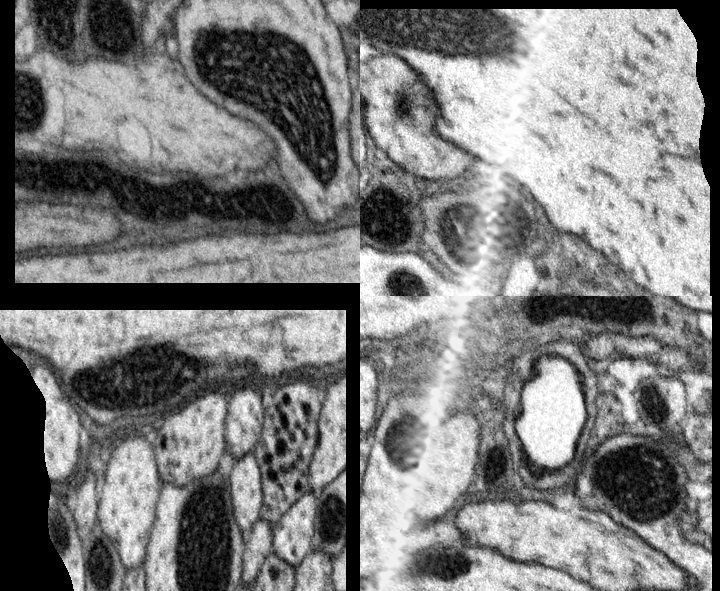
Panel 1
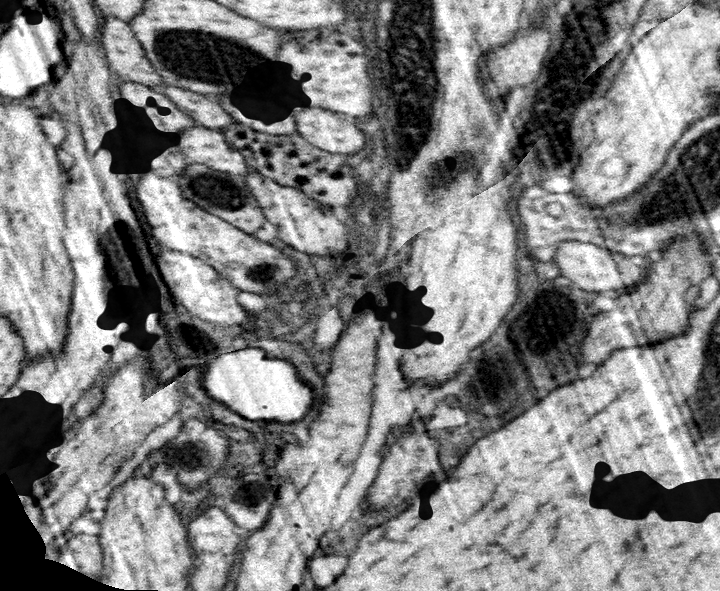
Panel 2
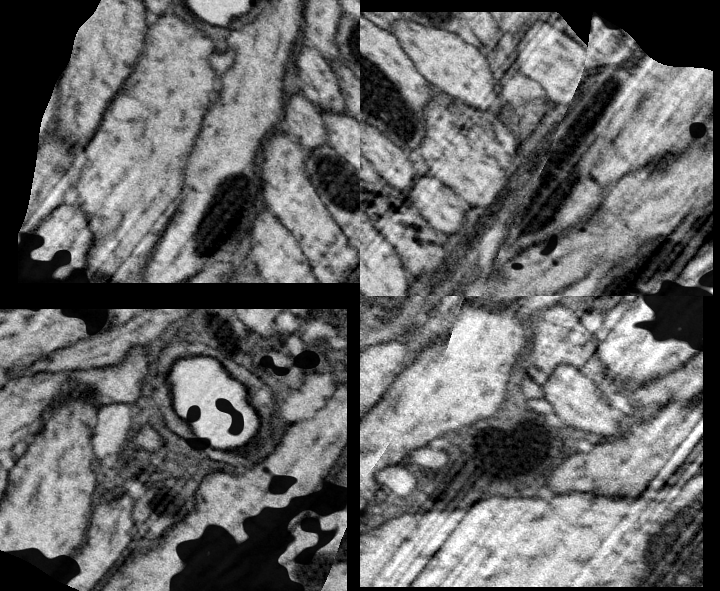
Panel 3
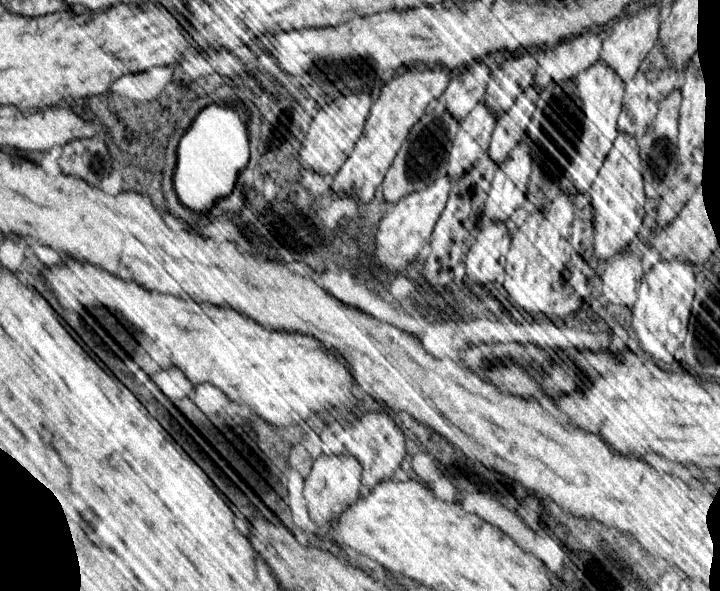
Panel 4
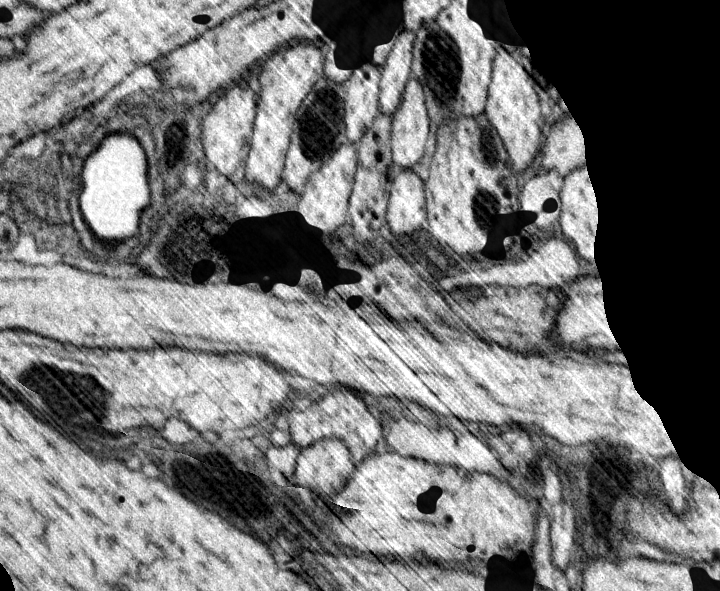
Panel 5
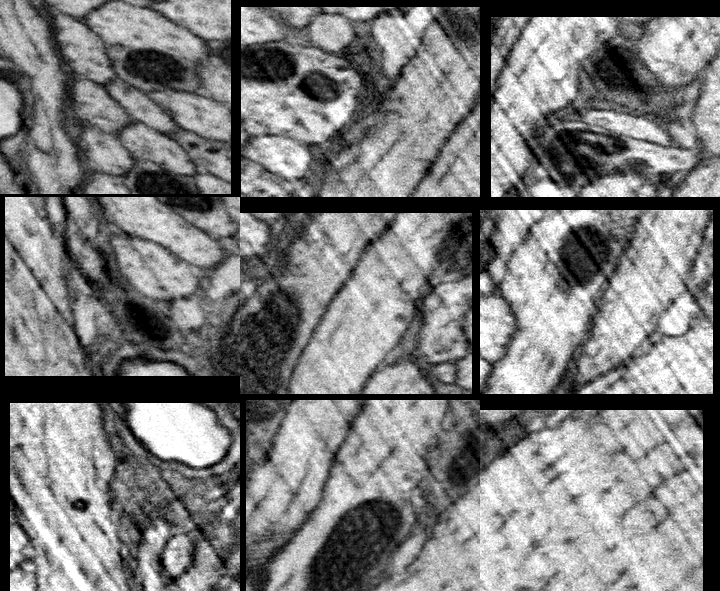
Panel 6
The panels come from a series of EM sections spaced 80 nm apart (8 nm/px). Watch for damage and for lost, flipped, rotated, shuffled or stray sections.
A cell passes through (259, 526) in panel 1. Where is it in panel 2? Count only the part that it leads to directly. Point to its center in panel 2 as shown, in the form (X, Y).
(207, 112)

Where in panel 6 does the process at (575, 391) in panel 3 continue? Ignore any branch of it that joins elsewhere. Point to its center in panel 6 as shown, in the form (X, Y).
(491, 327)

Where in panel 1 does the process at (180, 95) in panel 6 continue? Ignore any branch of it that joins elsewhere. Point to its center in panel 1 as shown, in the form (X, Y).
(246, 479)

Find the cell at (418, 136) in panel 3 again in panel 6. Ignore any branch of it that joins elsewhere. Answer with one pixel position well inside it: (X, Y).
(148, 51)

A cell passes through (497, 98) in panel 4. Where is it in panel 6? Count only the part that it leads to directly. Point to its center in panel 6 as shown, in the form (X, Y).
(90, 102)

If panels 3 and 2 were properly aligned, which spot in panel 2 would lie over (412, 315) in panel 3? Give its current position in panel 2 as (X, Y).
(361, 245)

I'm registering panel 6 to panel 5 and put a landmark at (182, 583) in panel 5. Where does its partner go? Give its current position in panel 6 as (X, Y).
(533, 529)

